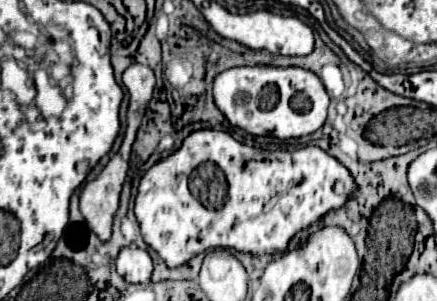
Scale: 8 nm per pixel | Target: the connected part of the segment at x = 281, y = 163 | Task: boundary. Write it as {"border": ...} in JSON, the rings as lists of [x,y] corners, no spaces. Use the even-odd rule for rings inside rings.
{"border":[[[199,129],[187,135],[179,149],[161,157],[139,181],[139,191],[135,197],[135,217],[141,225],[141,235],[145,243],[159,253],[167,267],[179,267],[193,255],[203,253],[213,247],[229,247],[235,251],[245,251],[253,255],[285,251],[289,239],[313,225],[329,209],[343,207],[347,195],[355,191],[355,181],[349,171],[331,155],[315,145],[308,145],[295,151],[261,151],[257,147],[243,145],[235,141],[225,131]],[[205,161],[215,161],[227,175],[227,201],[219,209],[207,209],[199,199],[189,193],[187,181],[191,171]]]}

